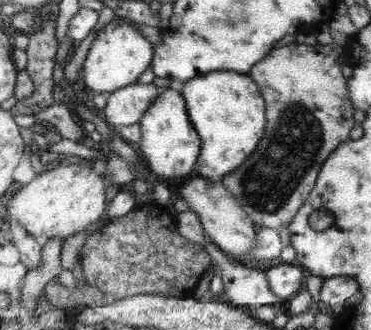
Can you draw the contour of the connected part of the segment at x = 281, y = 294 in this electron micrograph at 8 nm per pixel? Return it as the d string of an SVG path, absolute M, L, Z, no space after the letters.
M282 262L273 263L271 268L265 272L269 288L275 297L281 298L284 302L288 302L305 286L308 276L303 267Z

